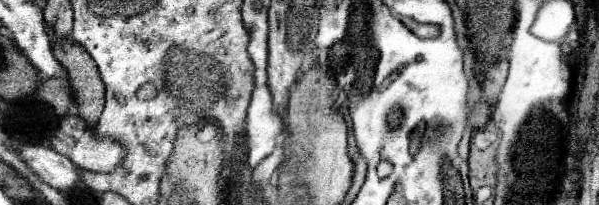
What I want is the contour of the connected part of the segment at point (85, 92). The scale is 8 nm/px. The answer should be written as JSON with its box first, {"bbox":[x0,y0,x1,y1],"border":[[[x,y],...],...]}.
{"bbox":[53,39,105,125],"border":[[[53,39],[53,53],[59,59],[59,63],[67,69],[71,87],[75,91],[75,101],[79,107],[79,115],[93,125],[101,111],[103,111],[103,95],[105,87],[99,77],[97,65],[87,55],[87,51],[79,45],[75,45],[71,39]]]}

